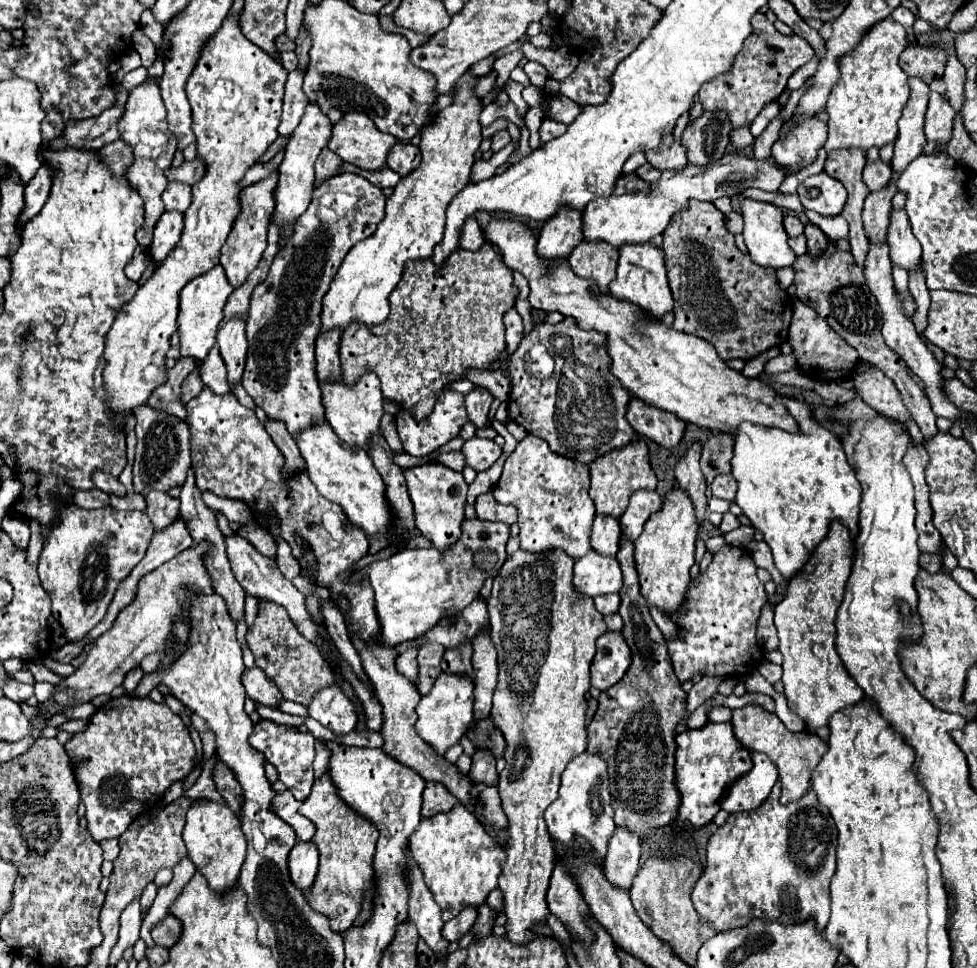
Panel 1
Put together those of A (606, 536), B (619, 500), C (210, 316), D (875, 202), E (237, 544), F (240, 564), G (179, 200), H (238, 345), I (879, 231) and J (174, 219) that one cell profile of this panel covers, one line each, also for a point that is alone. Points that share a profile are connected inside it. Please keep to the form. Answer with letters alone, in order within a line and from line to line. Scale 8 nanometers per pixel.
A
B
C
D I
E F
G
H
J

